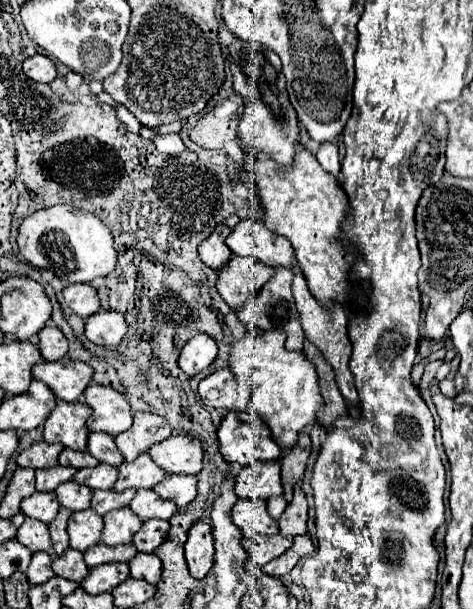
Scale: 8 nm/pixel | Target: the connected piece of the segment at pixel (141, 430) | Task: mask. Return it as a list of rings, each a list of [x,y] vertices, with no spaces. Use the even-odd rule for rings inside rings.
[[[134,413],[134,423],[128,431],[116,435],[116,445],[126,461],[134,461],[140,453],[148,451],[154,443],[160,443],[172,435],[172,427],[164,417],[156,413]]]

